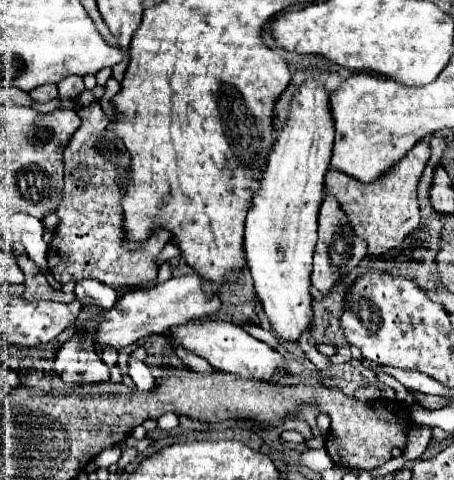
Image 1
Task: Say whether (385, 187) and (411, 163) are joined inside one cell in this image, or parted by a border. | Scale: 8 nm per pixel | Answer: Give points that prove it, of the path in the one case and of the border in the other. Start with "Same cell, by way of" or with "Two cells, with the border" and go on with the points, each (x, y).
Same cell, by way of (396, 174)

